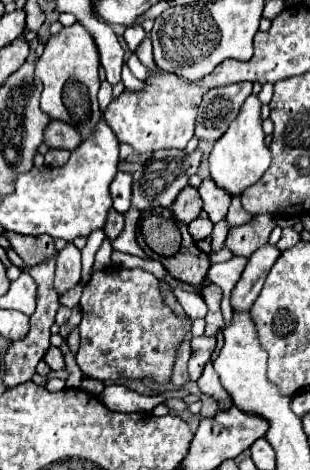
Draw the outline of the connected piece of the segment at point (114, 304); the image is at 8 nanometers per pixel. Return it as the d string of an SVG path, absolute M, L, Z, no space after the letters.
M105 268L97 270L89 284L83 288L81 296L83 320L77 326L81 334L81 348L77 352L77 364L83 376L99 378L103 382L115 382L119 378L155 378L159 384L169 382L171 368L175 360L175 350L181 340L189 338L191 322L181 322L171 308L163 302L159 294L159 280L141 268L125 270L125 268Z

